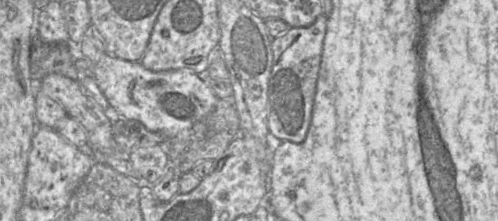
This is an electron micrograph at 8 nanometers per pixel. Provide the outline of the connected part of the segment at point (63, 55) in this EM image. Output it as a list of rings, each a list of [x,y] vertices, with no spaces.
[[[36,35],[32,39],[30,53],[31,79],[41,81],[52,73],[77,81],[81,77],[67,45],[46,44]]]

